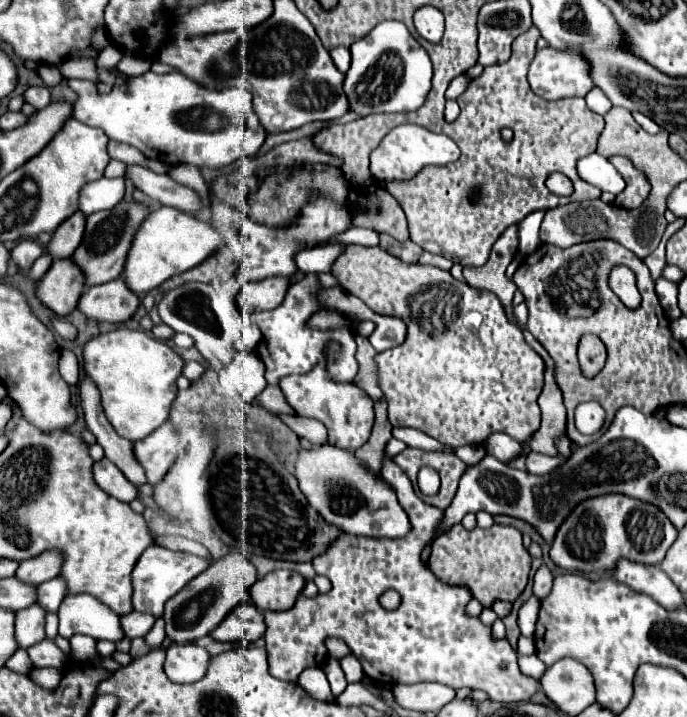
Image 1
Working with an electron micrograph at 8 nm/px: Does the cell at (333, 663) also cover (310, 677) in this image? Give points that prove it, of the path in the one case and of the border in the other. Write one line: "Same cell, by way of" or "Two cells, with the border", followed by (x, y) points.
Two cells, with the border (322, 667), (325, 671), (325, 674), (327, 675), (327, 680), (329, 681), (332, 693), (334, 695)

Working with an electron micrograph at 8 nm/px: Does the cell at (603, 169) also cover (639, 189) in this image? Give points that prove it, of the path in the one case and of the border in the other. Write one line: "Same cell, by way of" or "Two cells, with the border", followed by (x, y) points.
Two cells, with the border (608, 158), (609, 162), (619, 171), (619, 174), (623, 176), (626, 182), (626, 188), (617, 195)

